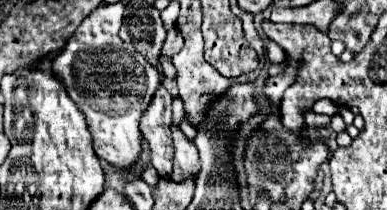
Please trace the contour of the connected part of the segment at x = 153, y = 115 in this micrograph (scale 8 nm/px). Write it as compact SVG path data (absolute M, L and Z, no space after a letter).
M159 87L153 103L141 117L141 133L151 147L151 161L159 177L171 179L173 137L171 137L171 95Z

